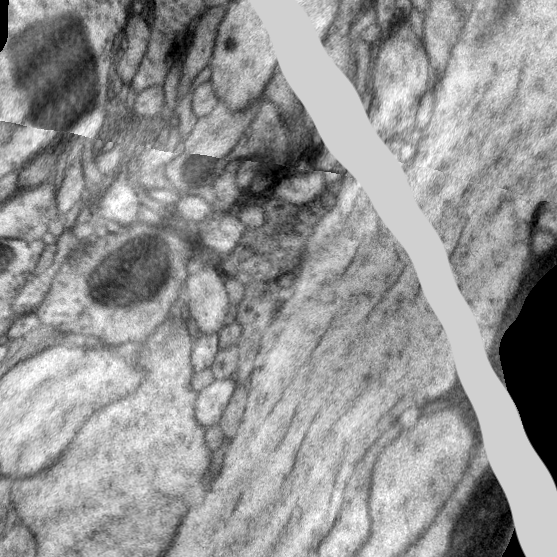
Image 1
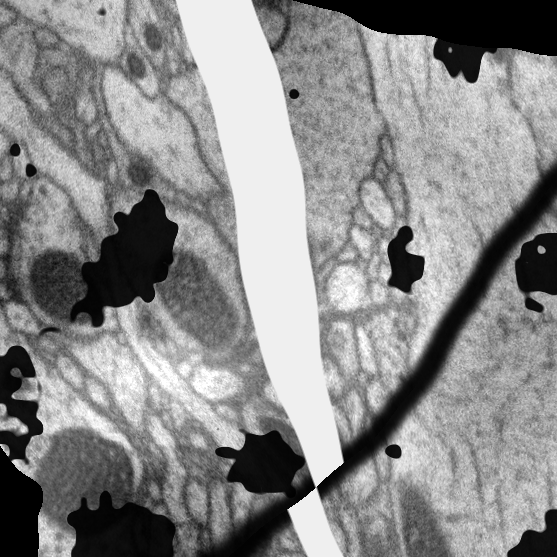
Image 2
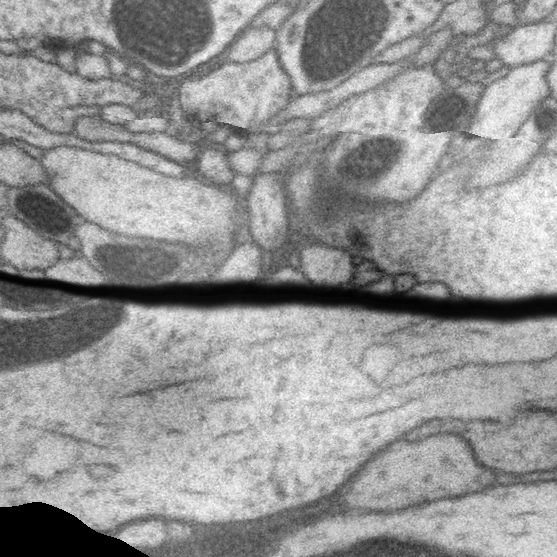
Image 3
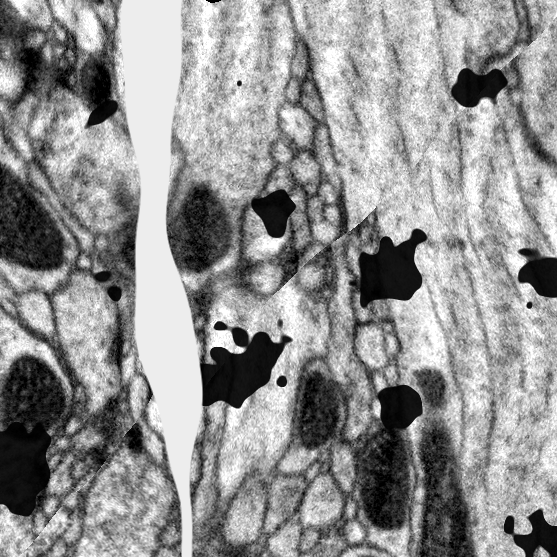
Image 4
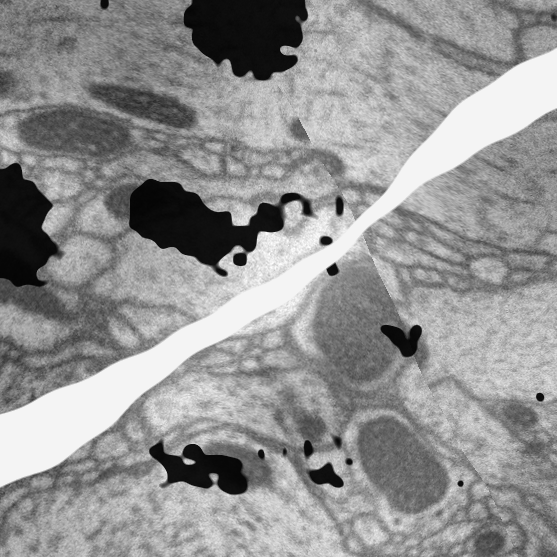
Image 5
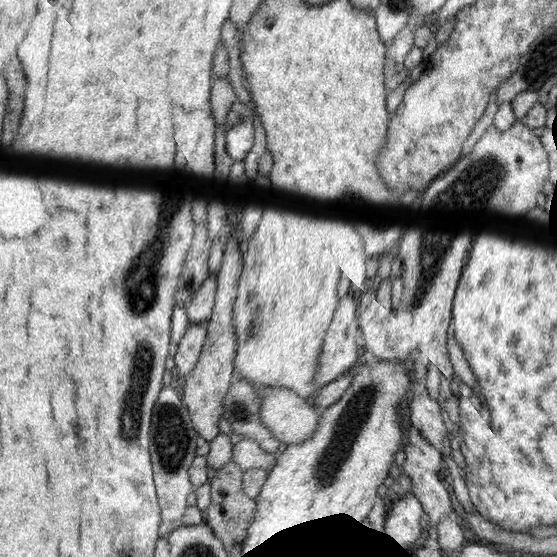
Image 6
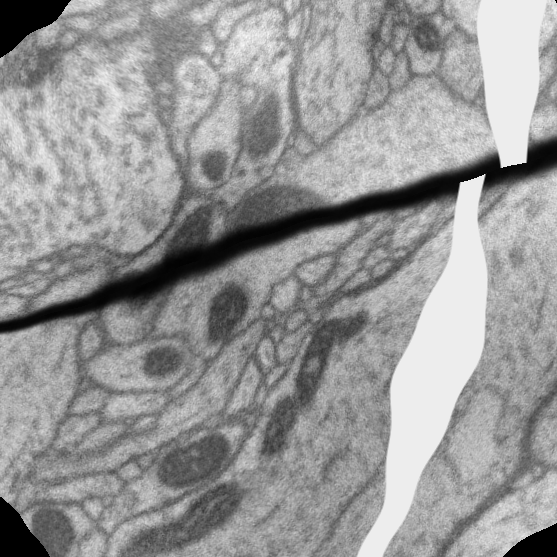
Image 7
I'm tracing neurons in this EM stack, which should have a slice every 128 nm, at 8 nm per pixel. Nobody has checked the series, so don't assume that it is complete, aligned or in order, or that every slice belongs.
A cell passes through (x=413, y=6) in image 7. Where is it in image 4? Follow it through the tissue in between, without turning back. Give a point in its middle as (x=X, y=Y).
(x=69, y=5)

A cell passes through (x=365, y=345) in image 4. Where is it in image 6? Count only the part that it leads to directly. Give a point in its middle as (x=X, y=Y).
(x=187, y=355)

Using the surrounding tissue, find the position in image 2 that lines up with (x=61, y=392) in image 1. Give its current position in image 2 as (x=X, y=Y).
(x=172, y=155)

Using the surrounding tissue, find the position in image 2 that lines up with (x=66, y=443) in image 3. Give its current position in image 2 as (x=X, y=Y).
(x=530, y=509)

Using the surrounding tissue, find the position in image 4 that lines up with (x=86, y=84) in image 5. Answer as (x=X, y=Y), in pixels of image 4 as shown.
(x=442, y=448)

